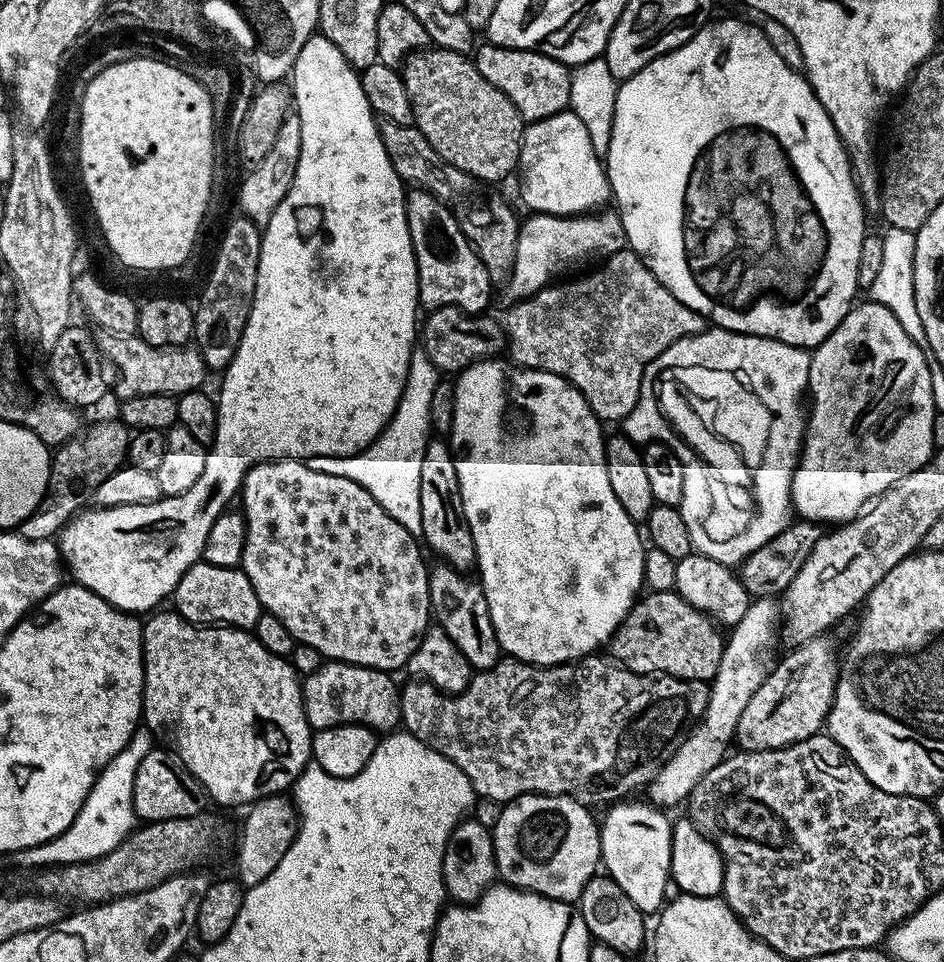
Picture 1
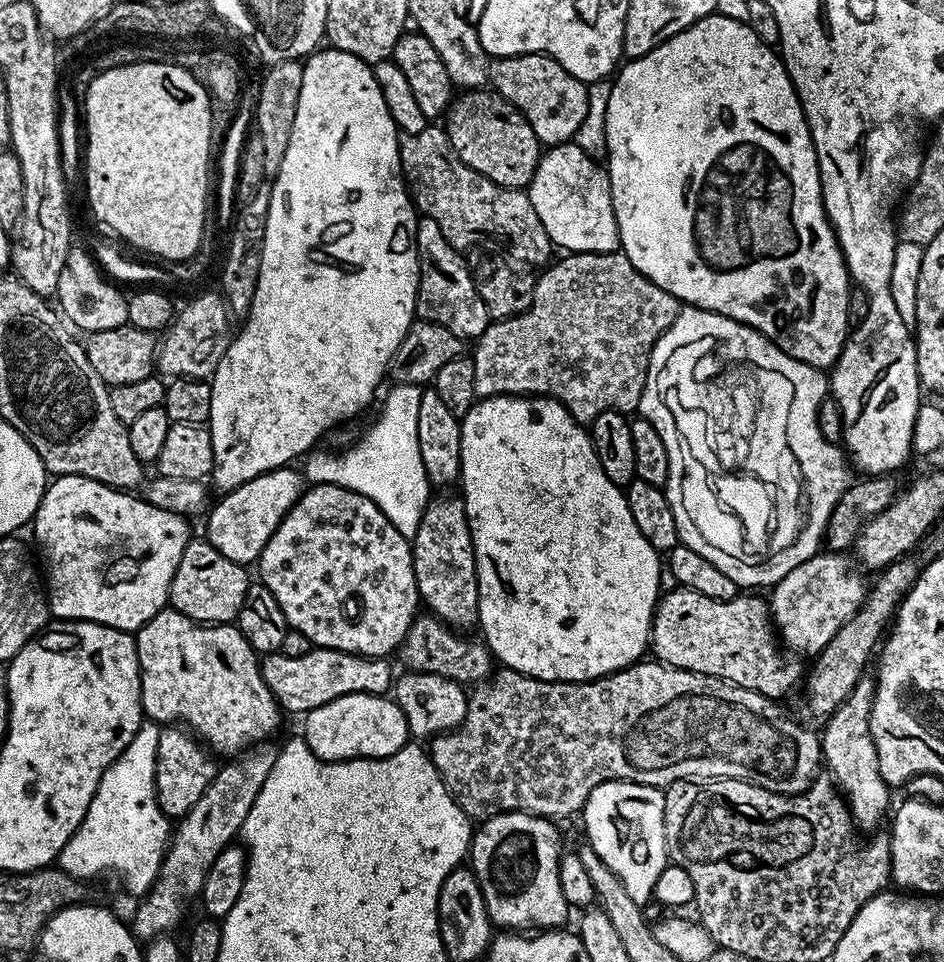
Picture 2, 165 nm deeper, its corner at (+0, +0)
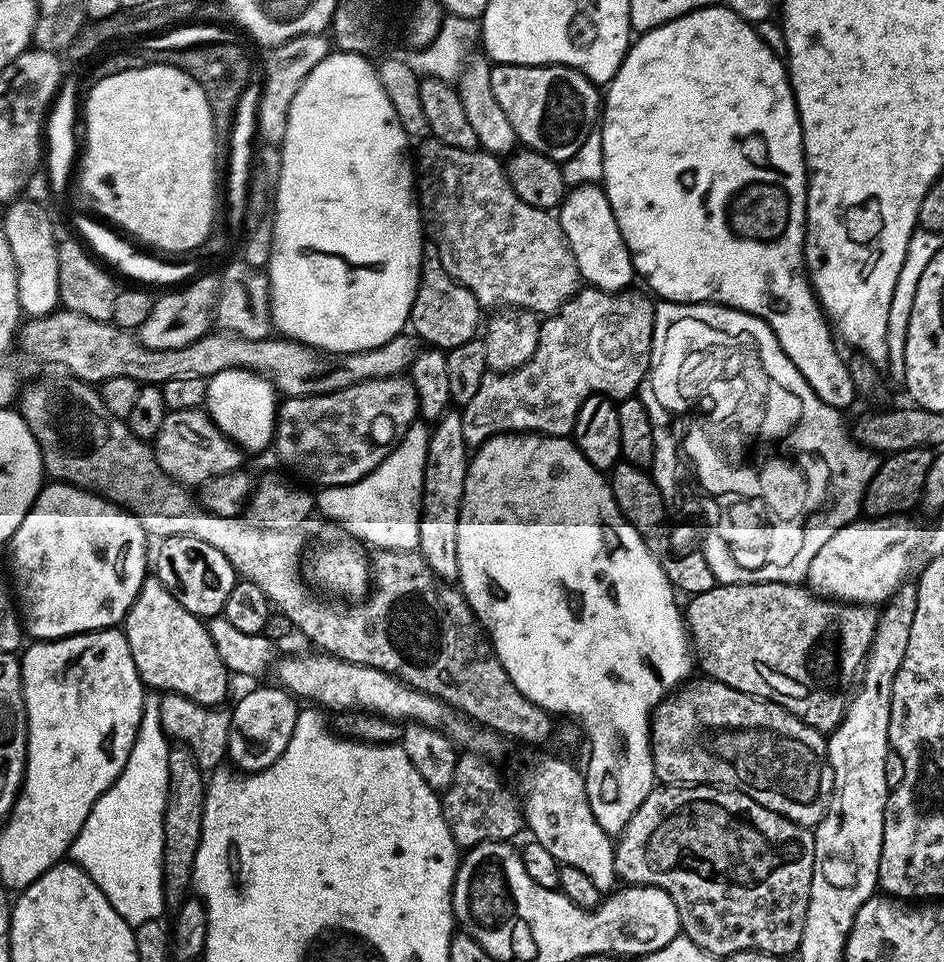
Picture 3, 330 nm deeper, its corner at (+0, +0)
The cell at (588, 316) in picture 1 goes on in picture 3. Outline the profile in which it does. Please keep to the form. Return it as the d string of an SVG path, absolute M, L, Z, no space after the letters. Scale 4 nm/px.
M584 286L576 295L569 296L555 312L545 315L540 326L538 346L532 357L513 372L489 370L478 385L474 398L463 405L464 437L468 439L469 445L483 444L490 435L489 430L511 429L512 420L521 420L524 426L535 426L545 436L568 436L575 429L576 416L586 398L598 395L631 397L644 383L648 369L652 366L652 335L656 317L653 297L632 291L605 292L601 288Z

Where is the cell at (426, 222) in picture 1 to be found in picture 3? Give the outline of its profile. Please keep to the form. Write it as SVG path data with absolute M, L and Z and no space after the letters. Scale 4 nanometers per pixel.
M434 246L425 247L424 260L420 263L420 285L412 303L410 328L421 341L433 348L447 350L462 346L462 342L477 339L482 328L482 309L474 294L466 286L458 283L442 266L438 250Z

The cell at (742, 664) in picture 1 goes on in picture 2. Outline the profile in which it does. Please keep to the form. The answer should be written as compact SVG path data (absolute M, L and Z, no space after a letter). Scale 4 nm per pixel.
M829 551L814 555L790 570L790 574L771 589L772 623L789 653L805 652L808 658L819 656L826 642L830 642L830 638L834 638L834 634L838 634L843 624L864 604L866 584L864 588L863 578L852 569L853 561L848 558Z

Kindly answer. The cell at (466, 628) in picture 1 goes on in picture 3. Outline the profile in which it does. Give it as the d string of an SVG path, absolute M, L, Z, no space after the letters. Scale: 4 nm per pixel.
M450 410L439 421L438 426L431 429L428 437L428 453L426 454L426 470L424 471L424 489L420 495L420 546L419 553L424 557L430 570L444 582L452 582L459 577L458 560L458 522L460 521L460 503L466 490L466 474L470 459L470 445L464 437L464 418L459 411Z

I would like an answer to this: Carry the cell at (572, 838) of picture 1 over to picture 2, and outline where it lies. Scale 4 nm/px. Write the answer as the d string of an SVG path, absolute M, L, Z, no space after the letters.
M503 812L475 829L470 867L480 883L488 916L497 929L556 930L570 913L560 881L560 832L552 824L555 823L547 816Z

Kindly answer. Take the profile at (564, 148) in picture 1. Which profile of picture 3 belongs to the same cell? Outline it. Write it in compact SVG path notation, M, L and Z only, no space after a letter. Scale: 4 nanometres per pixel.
M580 182L569 187L558 205L558 219L568 249L580 267L580 275L589 285L605 292L618 292L631 285L628 283L634 280L632 256L622 238L622 230L618 230L608 195L599 183Z

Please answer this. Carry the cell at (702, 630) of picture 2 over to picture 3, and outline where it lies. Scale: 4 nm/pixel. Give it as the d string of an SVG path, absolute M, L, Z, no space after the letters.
M722 584L691 597L682 615L695 659L713 680L739 692L780 704L811 728L830 734L842 722L850 693L863 669L876 633L878 612L867 604L825 600L800 584Z

